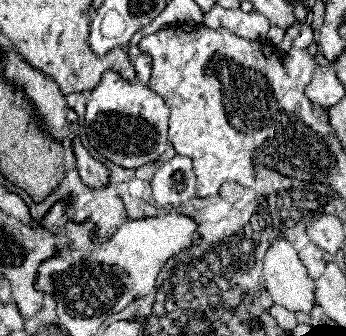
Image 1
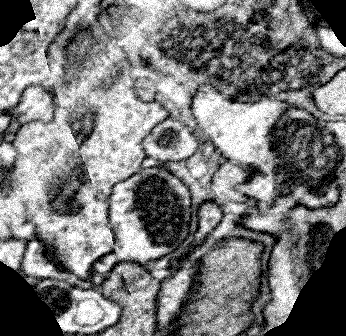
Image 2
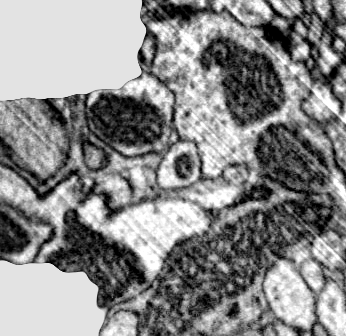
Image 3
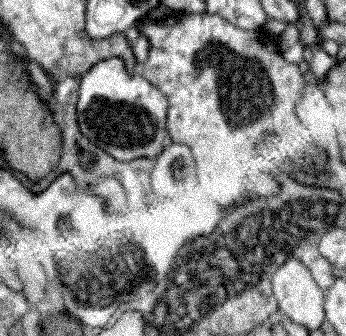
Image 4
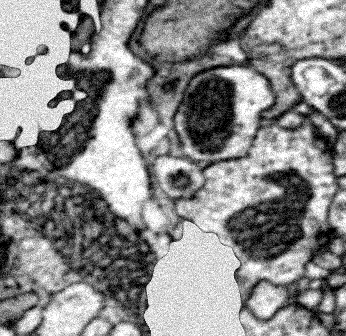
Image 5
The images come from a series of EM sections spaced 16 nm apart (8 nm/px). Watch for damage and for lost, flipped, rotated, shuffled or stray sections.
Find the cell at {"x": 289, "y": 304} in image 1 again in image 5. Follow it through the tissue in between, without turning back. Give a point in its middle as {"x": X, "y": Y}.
{"x": 64, "y": 318}

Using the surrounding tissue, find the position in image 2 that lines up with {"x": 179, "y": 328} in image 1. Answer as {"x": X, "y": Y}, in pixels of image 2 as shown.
{"x": 290, "y": 56}

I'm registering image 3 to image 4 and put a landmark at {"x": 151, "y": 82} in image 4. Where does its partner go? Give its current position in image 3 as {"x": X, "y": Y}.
{"x": 158, "y": 79}

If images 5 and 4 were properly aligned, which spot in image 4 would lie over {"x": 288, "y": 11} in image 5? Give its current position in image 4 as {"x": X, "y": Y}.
{"x": 36, "y": 27}

